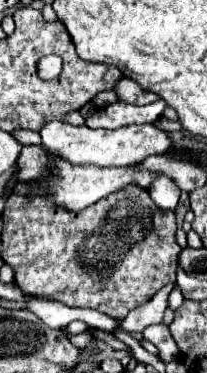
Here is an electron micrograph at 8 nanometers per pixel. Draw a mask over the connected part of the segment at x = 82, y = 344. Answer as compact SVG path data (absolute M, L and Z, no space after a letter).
M66 327L61 328L64 334L68 337L70 342L78 347L80 350L84 350L91 346L92 342L94 341L94 337L87 333L81 333L77 335L70 335L66 331Z

